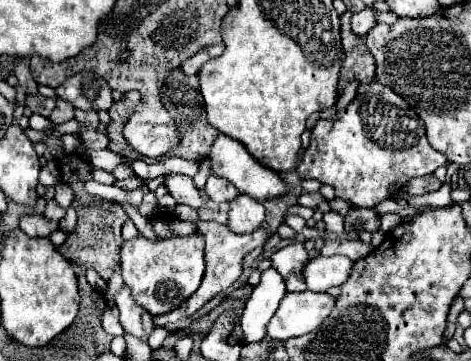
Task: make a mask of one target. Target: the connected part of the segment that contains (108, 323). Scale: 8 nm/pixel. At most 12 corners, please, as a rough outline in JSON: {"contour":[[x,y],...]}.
{"contour":[[117,307],[105,309],[103,327],[109,335],[125,335]]}

